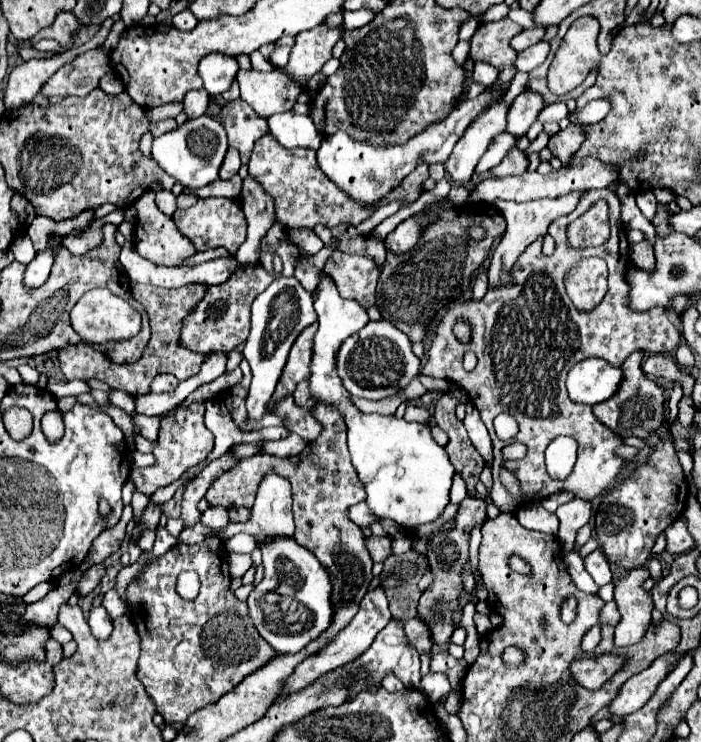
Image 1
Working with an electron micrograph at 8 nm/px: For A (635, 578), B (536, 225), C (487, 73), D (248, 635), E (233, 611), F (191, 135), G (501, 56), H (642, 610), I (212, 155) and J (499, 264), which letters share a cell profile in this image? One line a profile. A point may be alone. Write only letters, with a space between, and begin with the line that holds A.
A H
B J
C
D E
F I
G

